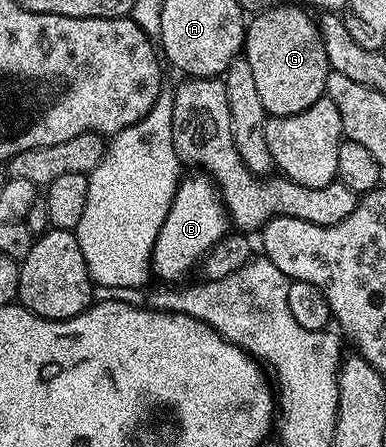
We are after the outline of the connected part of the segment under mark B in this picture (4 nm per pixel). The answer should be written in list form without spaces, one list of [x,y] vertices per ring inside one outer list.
[[[185,178],[177,186],[176,195],[166,213],[166,221],[162,221],[162,229],[154,241],[151,274],[155,278],[157,275],[160,278],[157,280],[165,284],[179,284],[191,271],[195,272],[203,262],[204,255],[214,249],[229,230],[230,220],[224,210],[220,192],[211,178],[203,178]]]

